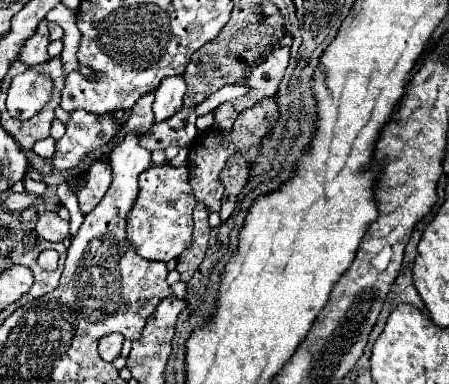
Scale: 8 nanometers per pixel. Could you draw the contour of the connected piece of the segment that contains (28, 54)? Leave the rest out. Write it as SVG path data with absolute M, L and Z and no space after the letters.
M42 20L40 30L36 30L36 34L26 42L26 46L22 48L18 60L24 62L26 66L34 66L34 64L46 62L50 58L48 52L46 52L48 44L50 44L50 36L48 36L48 30L46 30L46 20Z

